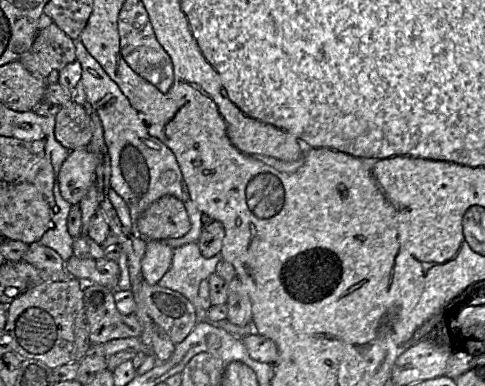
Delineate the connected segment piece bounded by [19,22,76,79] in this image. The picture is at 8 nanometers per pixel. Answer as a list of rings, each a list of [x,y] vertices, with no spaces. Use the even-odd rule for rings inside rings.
[[[53,22],[50,26],[38,31],[31,48],[19,61],[31,73],[46,79],[52,71],[59,72],[68,64],[76,61],[75,44],[74,41]]]

